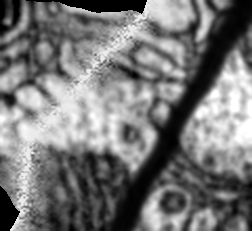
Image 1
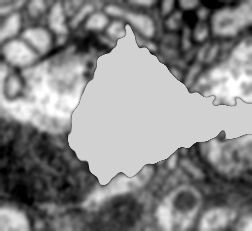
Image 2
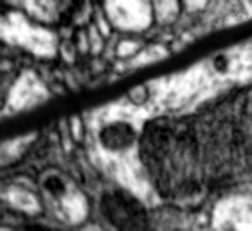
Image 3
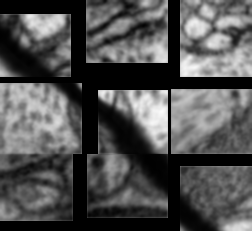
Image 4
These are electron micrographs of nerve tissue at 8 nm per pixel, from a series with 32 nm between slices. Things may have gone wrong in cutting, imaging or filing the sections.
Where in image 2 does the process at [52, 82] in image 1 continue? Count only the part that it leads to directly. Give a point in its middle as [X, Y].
[41, 38]

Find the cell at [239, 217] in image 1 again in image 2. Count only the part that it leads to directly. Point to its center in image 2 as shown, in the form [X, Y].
[246, 229]

